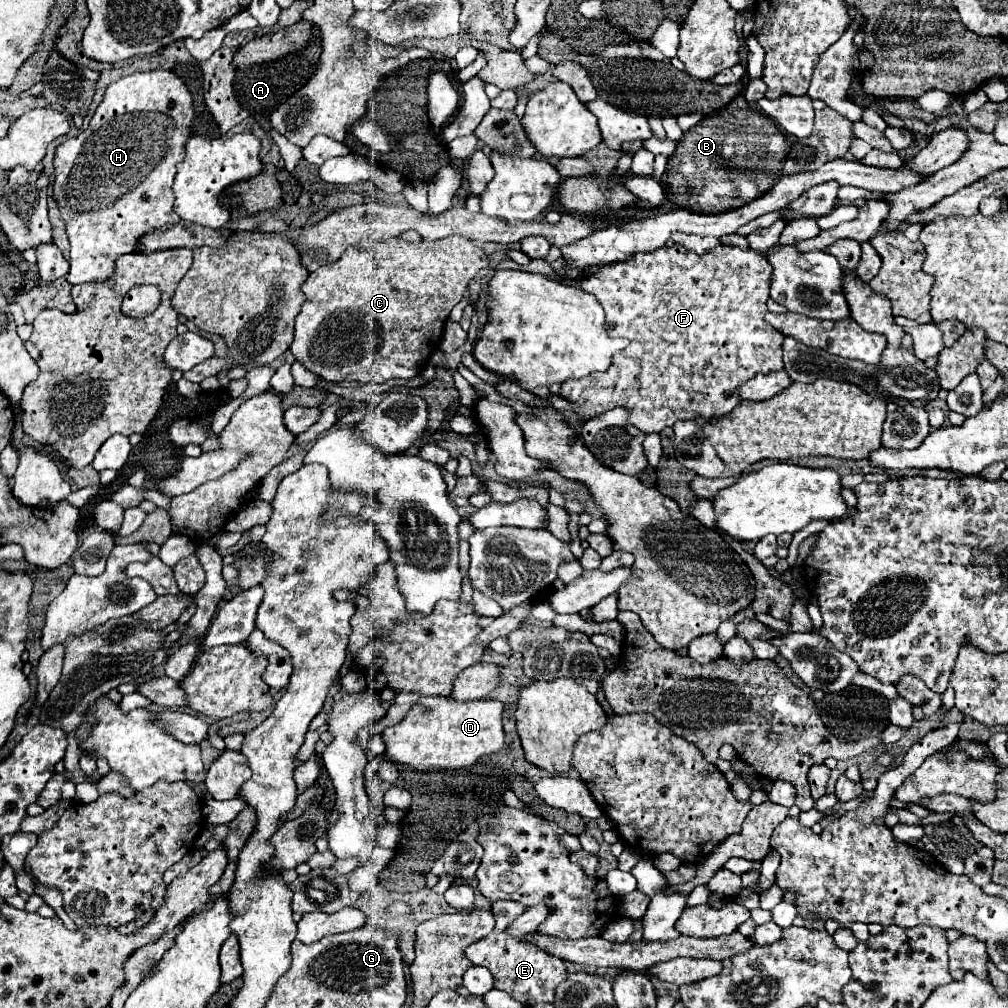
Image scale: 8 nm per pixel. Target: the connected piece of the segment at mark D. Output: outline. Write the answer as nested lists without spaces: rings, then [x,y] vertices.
[[[427,695],[421,697],[397,725],[383,731],[383,741],[387,747],[385,755],[393,761],[407,763],[417,771],[427,771],[431,767],[471,767],[483,755],[499,753],[503,749],[505,731],[501,719],[503,703],[495,699],[457,701],[453,697]]]

